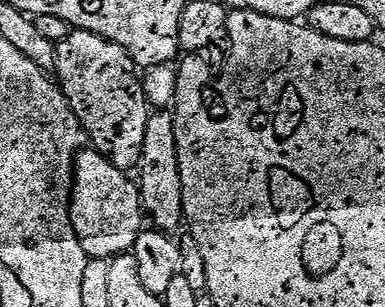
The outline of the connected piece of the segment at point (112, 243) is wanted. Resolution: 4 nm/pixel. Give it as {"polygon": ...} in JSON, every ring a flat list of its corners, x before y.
{"polygon":[[82,149,74,156,72,190,68,195,68,227,76,240,77,250,82,250,90,259,110,261,113,255,122,255,125,251,127,254,140,234,126,200,126,179,122,175,125,175,123,168,112,165,96,150]]}

